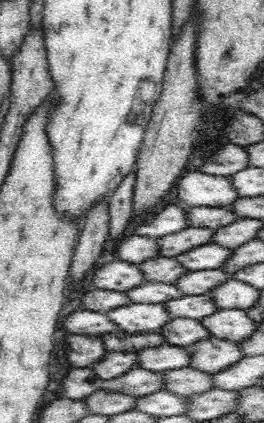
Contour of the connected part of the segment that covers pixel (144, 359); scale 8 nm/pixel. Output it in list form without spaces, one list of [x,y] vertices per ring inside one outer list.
[[[164,344],[157,348],[140,350],[137,354],[139,368],[152,372],[168,372],[189,368],[191,352],[189,348]]]

